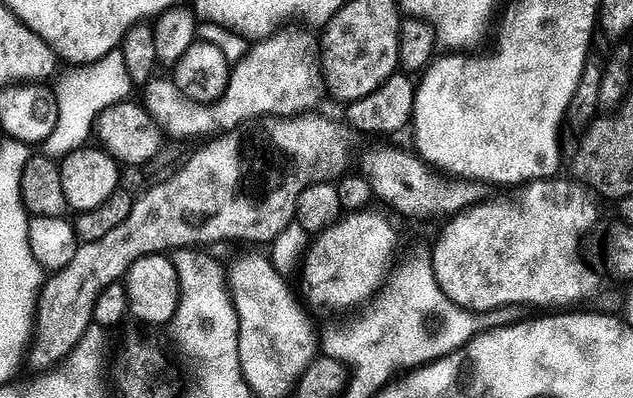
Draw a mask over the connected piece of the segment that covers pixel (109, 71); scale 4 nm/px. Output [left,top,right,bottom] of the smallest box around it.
[44,50,132,158]

